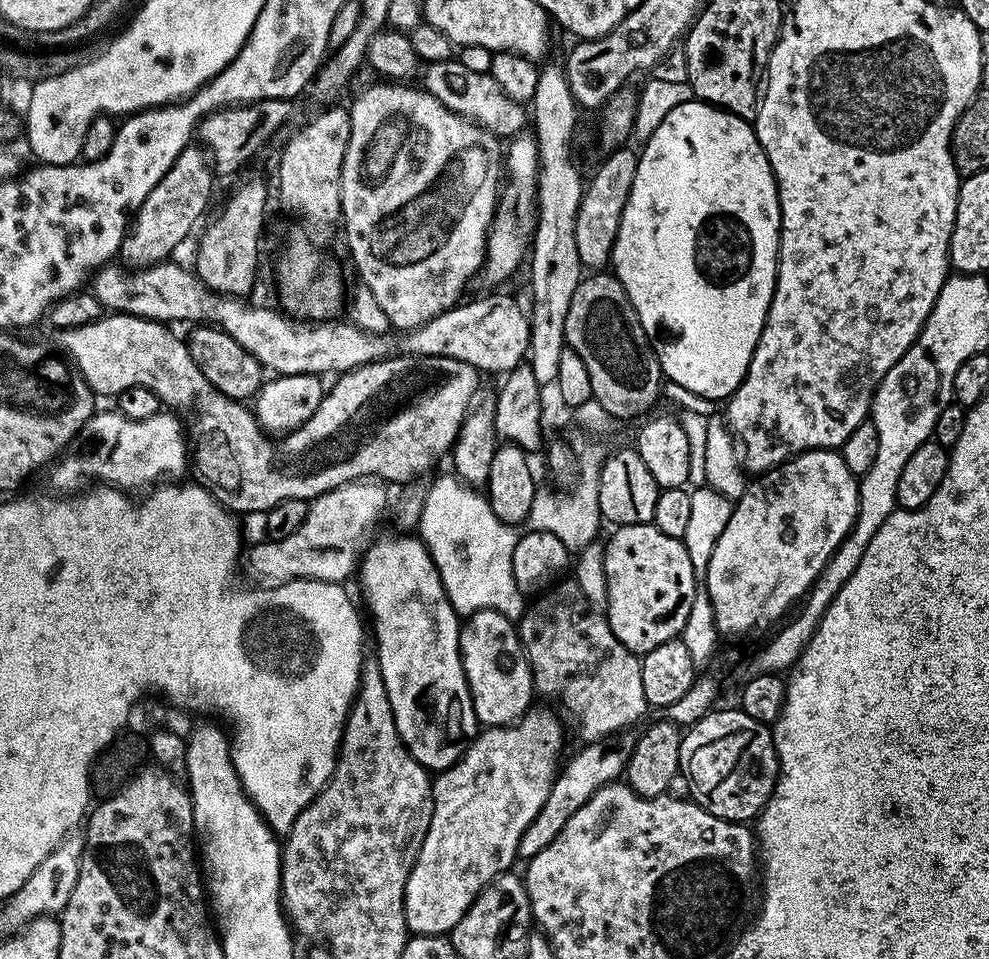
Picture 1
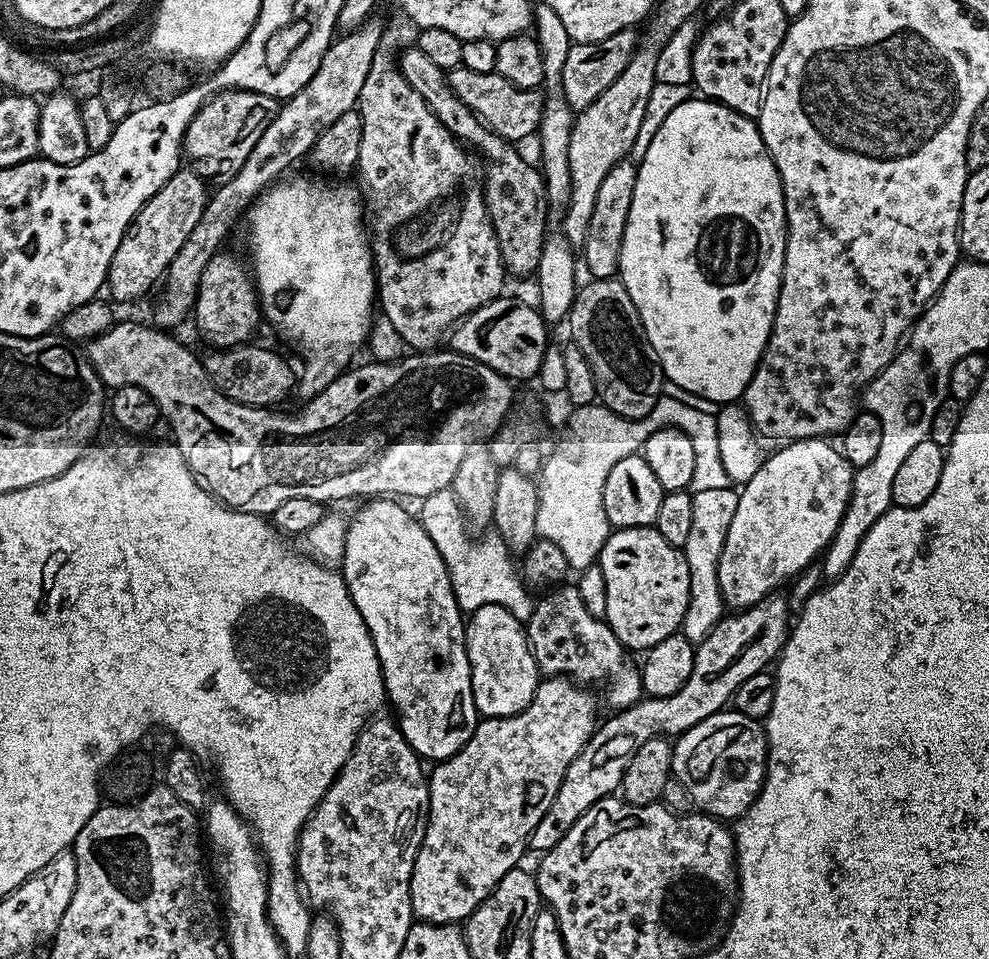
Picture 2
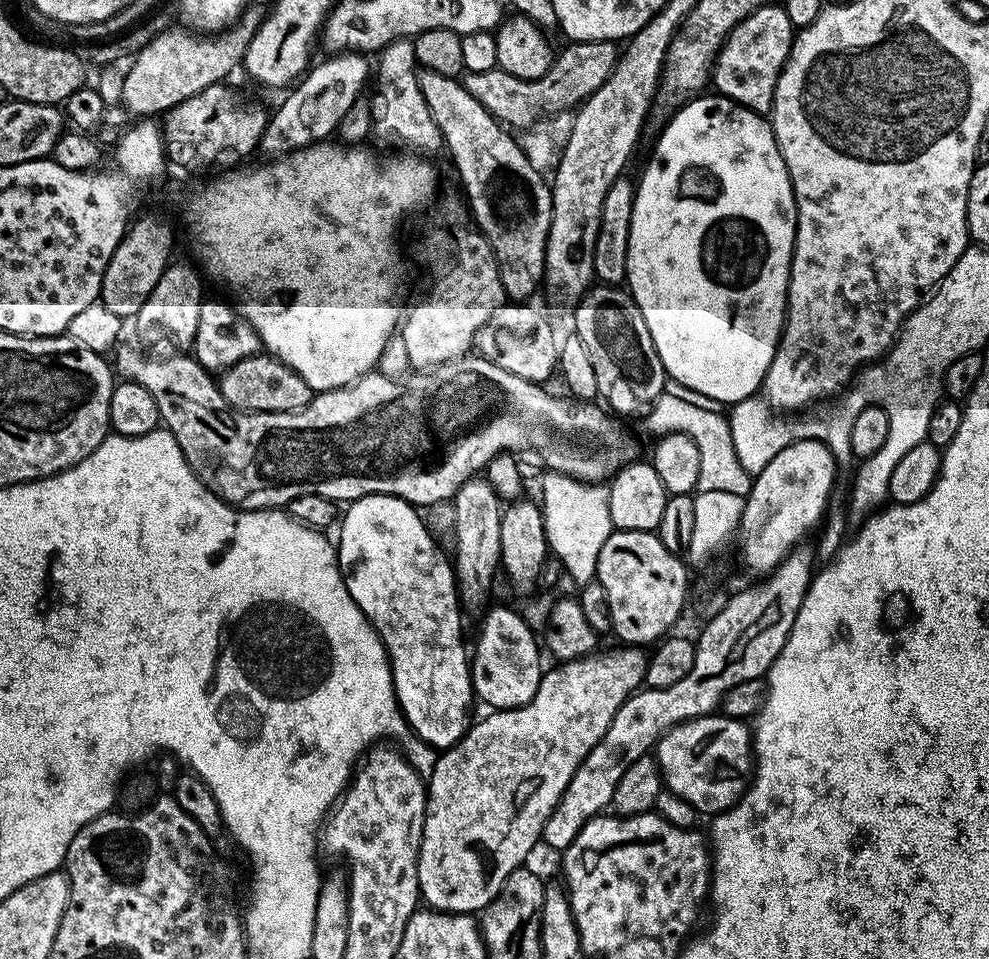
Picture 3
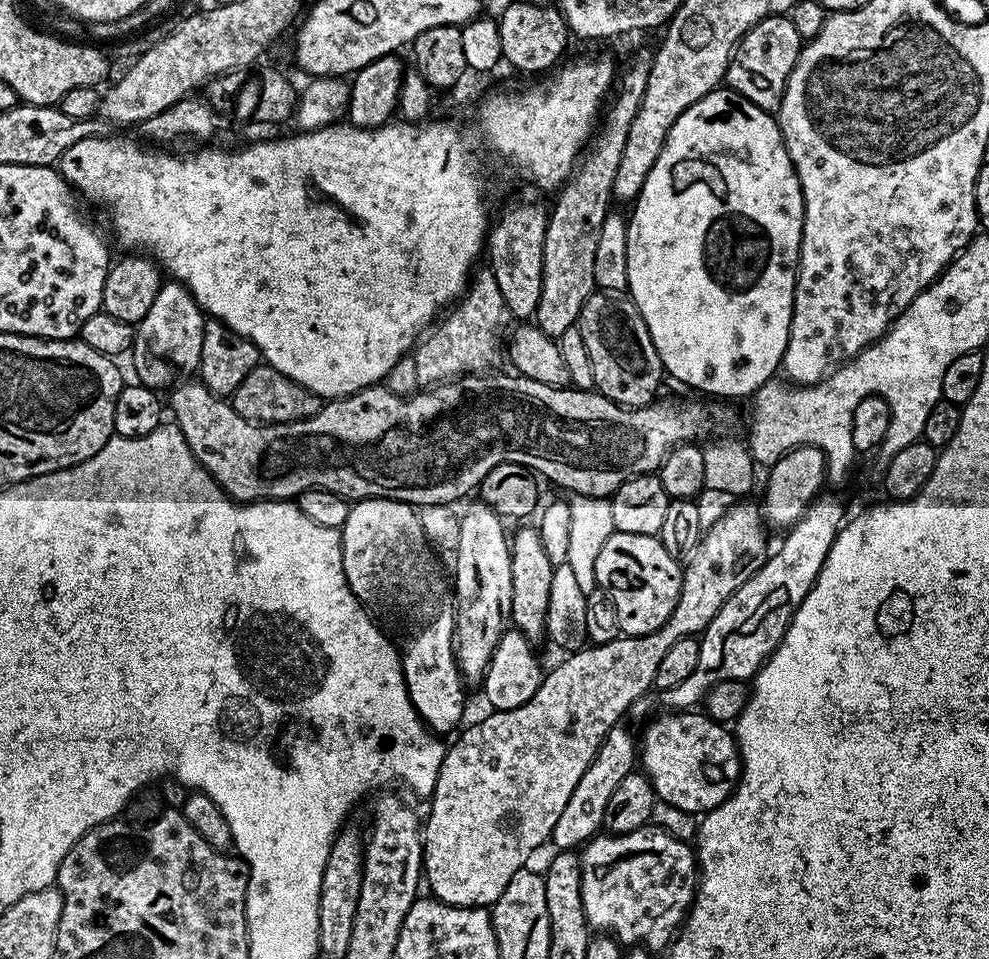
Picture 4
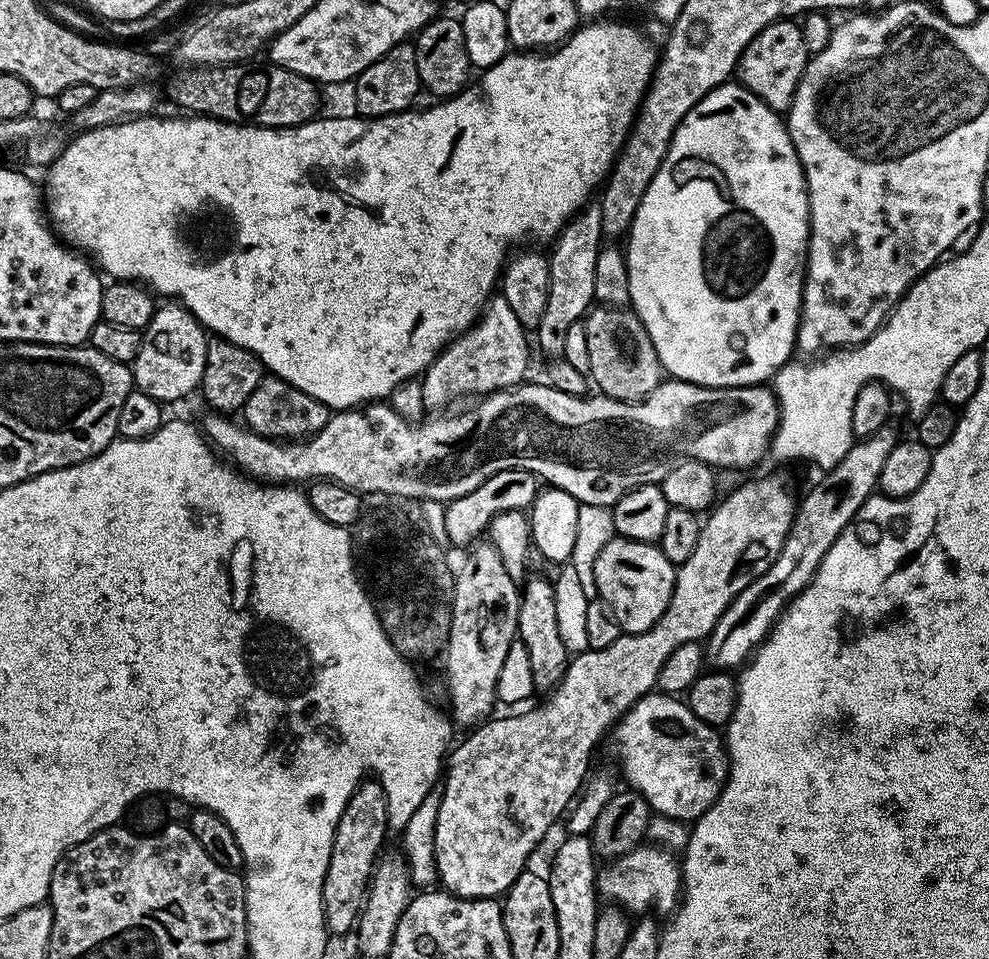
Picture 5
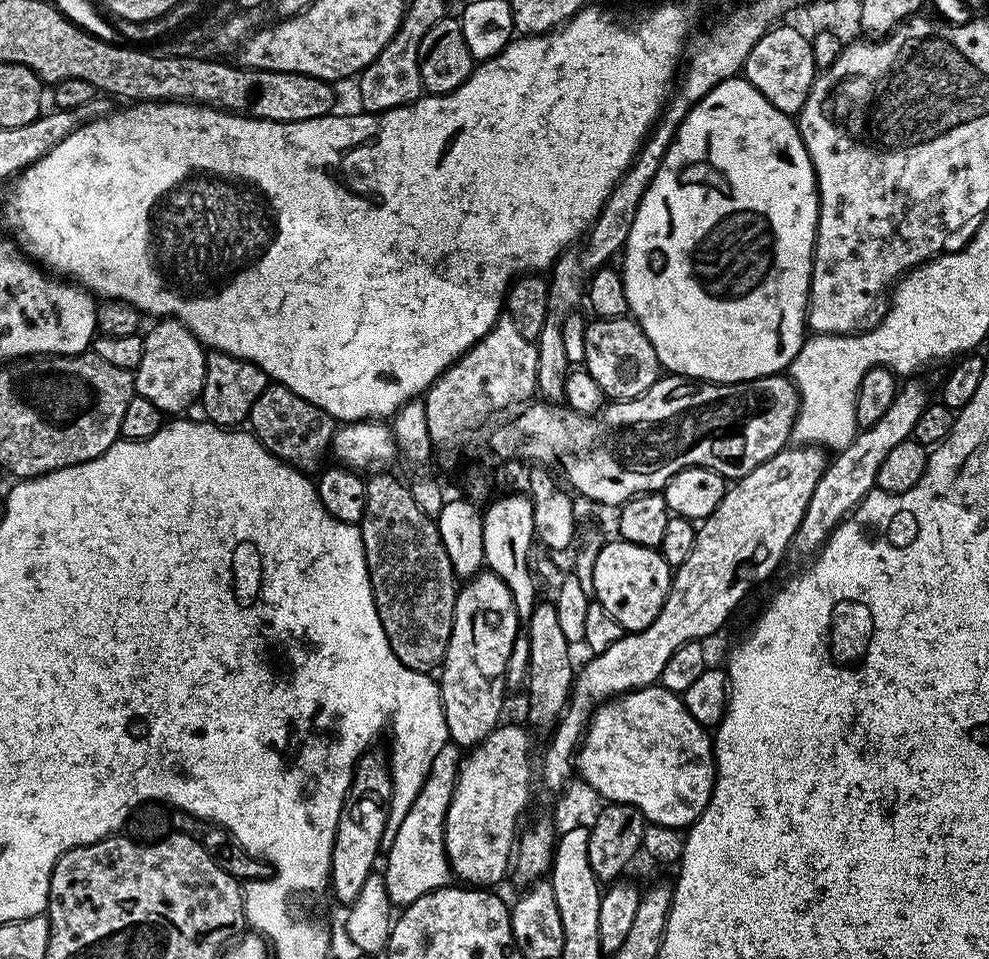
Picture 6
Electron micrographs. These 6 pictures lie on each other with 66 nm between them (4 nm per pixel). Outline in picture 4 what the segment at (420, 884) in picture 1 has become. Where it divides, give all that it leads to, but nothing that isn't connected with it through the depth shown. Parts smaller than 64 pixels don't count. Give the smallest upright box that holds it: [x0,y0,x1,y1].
[422,502,770,908]

